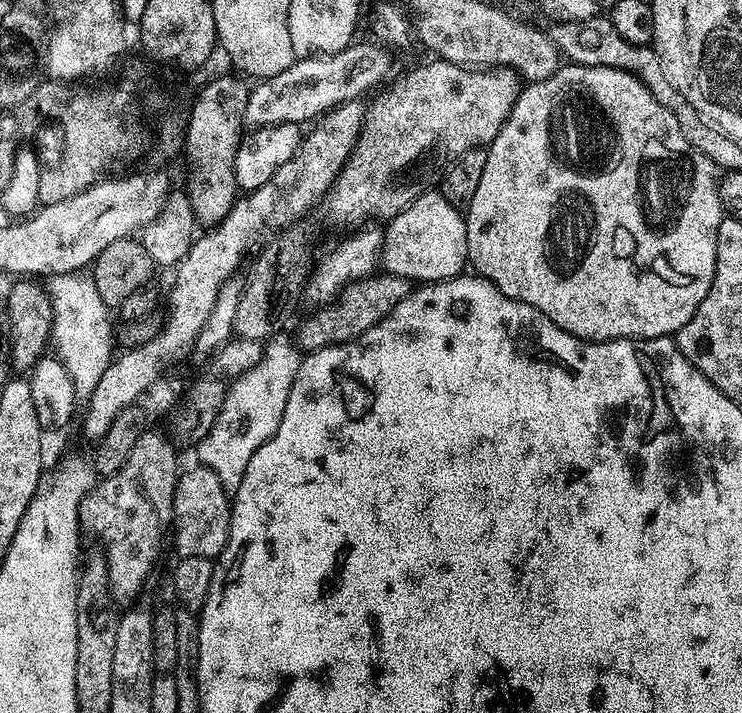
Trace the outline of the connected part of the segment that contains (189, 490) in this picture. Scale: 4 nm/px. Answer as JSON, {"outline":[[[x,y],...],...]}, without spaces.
{"outline":[[[203,466],[188,468],[179,473],[176,477],[176,489],[174,490],[174,502],[172,503],[172,522],[174,525],[174,536],[176,532],[176,553],[177,557],[193,556],[194,558],[206,558],[212,560],[219,557],[225,546],[228,545],[228,524],[232,521],[232,510],[230,507],[230,496],[218,482],[218,474],[214,470]]]}

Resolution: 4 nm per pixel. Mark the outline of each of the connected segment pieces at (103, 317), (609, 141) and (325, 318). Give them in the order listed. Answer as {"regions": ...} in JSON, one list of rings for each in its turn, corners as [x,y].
{"regions":[[[[56,274],[51,277],[50,340],[56,349],[55,355],[66,366],[72,376],[77,397],[88,398],[98,386],[98,380],[114,359],[112,352],[112,324],[108,321],[109,305],[100,296],[96,282],[91,275]]],[[[569,63],[567,67],[568,68],[564,68],[564,66],[557,67],[555,74],[553,74],[549,80],[529,83],[527,87],[521,91],[520,96],[516,100],[516,105],[512,108],[512,113],[508,115],[508,120],[502,126],[500,133],[492,139],[491,144],[487,145],[486,151],[488,157],[486,158],[486,170],[482,170],[482,182],[478,182],[478,190],[474,190],[474,198],[466,206],[468,258],[471,267],[476,267],[473,269],[475,269],[479,275],[485,278],[491,278],[495,281],[509,296],[515,296],[516,299],[523,300],[525,304],[532,304],[535,308],[539,308],[541,312],[545,312],[557,326],[562,330],[566,330],[571,336],[577,336],[580,340],[595,342],[598,340],[639,338],[641,341],[644,339],[645,342],[651,342],[657,338],[671,337],[682,326],[686,326],[686,322],[690,322],[690,318],[698,310],[702,298],[706,298],[706,294],[710,290],[710,282],[714,278],[714,270],[716,269],[716,235],[718,234],[718,226],[722,219],[717,169],[714,167],[712,160],[706,158],[706,154],[702,154],[698,151],[698,149],[685,138],[676,121],[676,115],[666,106],[662,106],[658,102],[658,98],[654,98],[650,94],[650,90],[646,90],[646,86],[638,78],[634,78],[629,72],[623,72],[617,68],[591,68],[590,66],[573,63]]],[[[373,274],[365,276],[362,280],[353,280],[339,289],[337,298],[333,304],[312,312],[300,324],[300,329],[294,336],[294,344],[301,353],[316,352],[320,348],[331,348],[337,344],[346,344],[349,340],[357,340],[363,332],[370,330],[382,318],[386,318],[407,298],[410,291],[409,281],[401,276],[389,276],[387,274]]]]}

